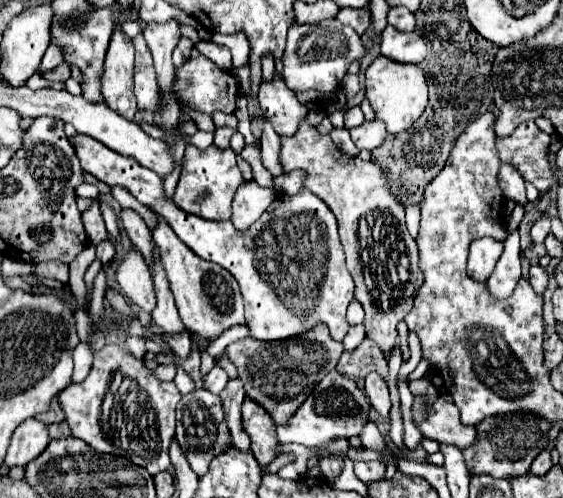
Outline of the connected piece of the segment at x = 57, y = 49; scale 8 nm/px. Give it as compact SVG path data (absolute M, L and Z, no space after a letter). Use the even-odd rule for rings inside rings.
M53 41L53 43L49 45L49 49L47 49L47 53L45 53L43 61L41 61L39 73L49 71L49 69L55 69L55 67L57 67L57 65L61 65L61 63L65 63L65 59L63 59L63 49L61 49L61 45L57 45L57 43Z

